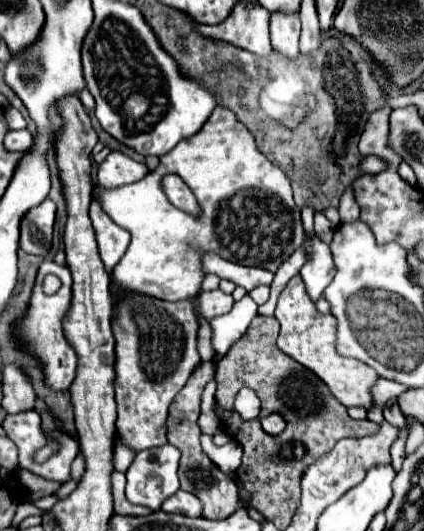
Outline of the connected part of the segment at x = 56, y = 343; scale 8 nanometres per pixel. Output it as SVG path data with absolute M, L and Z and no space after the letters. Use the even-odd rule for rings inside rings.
M44 260L42 266L40 266L40 272L38 272L38 278L36 278L30 308L28 308L26 316L18 322L18 332L16 334L26 344L26 348L42 360L44 372L46 372L46 386L50 386L52 390L66 390L72 384L74 376L76 376L78 358L76 358L76 352L68 344L68 340L64 336L64 330L62 330L62 318L66 316L66 312L70 308L70 300L72 300L72 276L70 276L70 270L64 268L64 266L58 266L54 260ZM46 274L56 274L62 280L60 290L56 294L52 294L52 296L46 296L42 292L42 282L44 282Z

